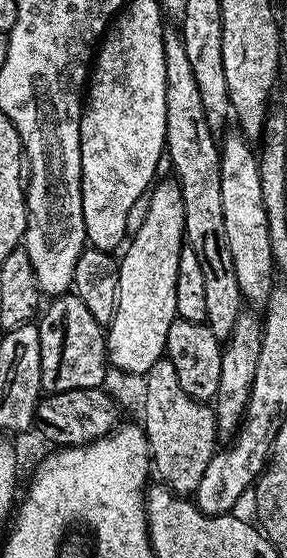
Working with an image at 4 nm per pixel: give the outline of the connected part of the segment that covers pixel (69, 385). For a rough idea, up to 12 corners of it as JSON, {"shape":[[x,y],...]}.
{"shape":[[73,292],[37,322],[42,389],[102,387],[104,327]]}

